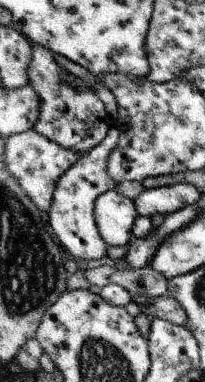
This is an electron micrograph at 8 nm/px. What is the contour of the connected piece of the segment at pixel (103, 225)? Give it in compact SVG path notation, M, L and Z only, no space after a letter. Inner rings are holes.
M116 189L103 192L94 199L94 225L107 246L123 246L129 242L136 215L133 200Z

